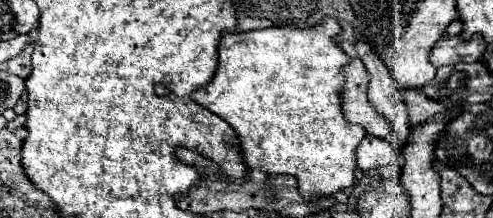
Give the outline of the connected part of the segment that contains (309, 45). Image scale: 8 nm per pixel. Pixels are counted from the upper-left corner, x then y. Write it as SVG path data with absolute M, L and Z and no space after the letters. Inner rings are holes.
M332 17L308 29L268 27L248 33L228 33L218 43L218 69L214 79L192 93L198 105L210 109L238 131L248 169L260 169L268 175L290 173L298 177L298 189L306 199L334 195L356 183L354 149L366 137L366 131L348 123L342 113L342 67L348 65L350 57L336 41L340 33L342 29Z

